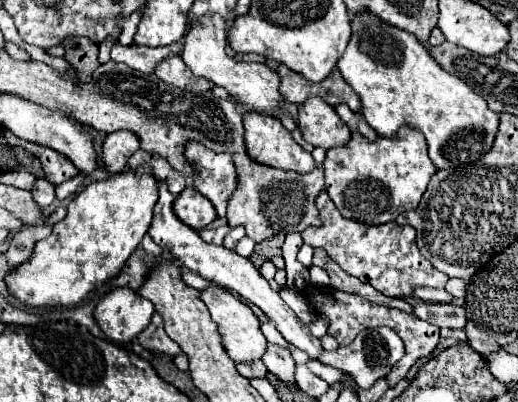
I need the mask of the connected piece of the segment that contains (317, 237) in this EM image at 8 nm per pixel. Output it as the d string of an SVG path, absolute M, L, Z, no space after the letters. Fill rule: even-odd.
M322 191L316 199L316 207L320 211L322 225L320 227L308 227L302 233L302 239L310 247L324 249L332 261L336 261L348 275L358 277L362 283L372 285L376 291L388 295L388 297L402 297L410 295L414 287L428 285L428 287L444 287L448 277L434 269L430 261L426 261L418 247L416 247L416 231L410 225L396 225L384 223L384 225L364 225L350 219L344 219L326 191Z

